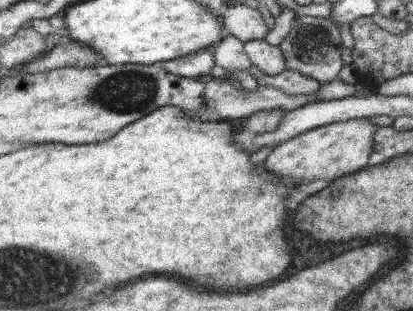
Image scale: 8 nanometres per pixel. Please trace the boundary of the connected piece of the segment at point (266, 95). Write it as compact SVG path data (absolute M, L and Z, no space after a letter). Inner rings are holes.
M213 77L205 84L205 91L203 93L203 105L214 110L214 114L208 118L209 122L223 122L238 117L251 115L257 111L263 110L293 110L301 107L304 103L318 102L321 99L316 99L314 95L287 95L283 91L279 91L274 87L267 87L266 85L258 85L255 92L247 92L246 90L237 90L227 80L223 78Z

